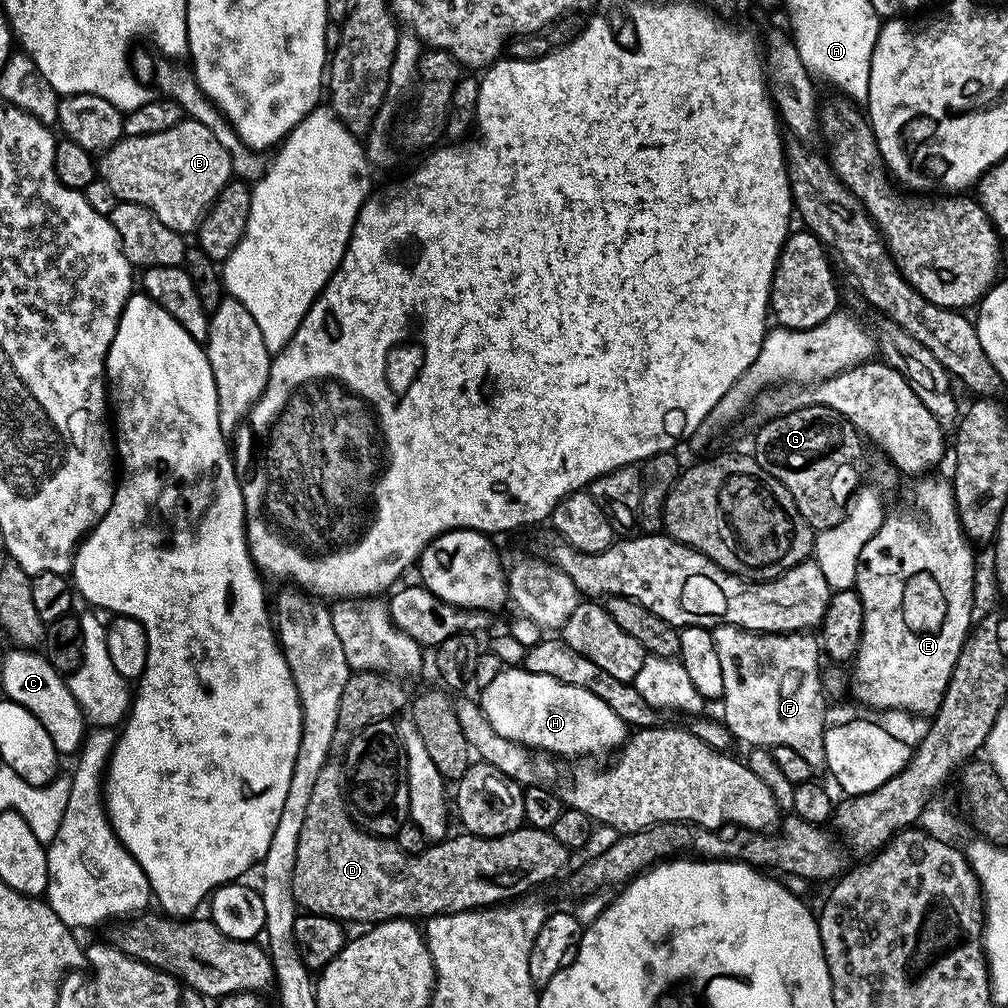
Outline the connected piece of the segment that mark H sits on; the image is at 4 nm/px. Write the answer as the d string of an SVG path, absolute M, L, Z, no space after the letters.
M508 666L482 689L478 696L481 710L490 726L526 748L553 752L556 756L592 758L595 752L619 749L630 735L624 723L598 694L582 686L570 686L546 674L530 674L522 666Z

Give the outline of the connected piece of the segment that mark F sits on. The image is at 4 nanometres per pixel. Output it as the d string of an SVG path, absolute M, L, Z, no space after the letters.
M720 624L711 629L711 634L718 650L718 663L722 666L722 723L733 737L747 746L757 742L790 746L798 750L806 762L810 762L813 770L823 769L826 689L820 672L822 649L819 639L808 632L747 632L744 628L735 628L729 624Z

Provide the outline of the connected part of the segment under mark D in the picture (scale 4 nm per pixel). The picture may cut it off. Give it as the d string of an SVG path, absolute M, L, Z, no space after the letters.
M329 762L326 766L322 766L321 772L318 773L314 791L310 794L310 803L306 806L306 819L302 822L302 834L298 834L296 865L294 866L294 874L292 875L292 896L295 898L297 905L305 913L318 916L332 916L341 922L353 920L356 924L364 924L360 926L371 926L381 924L383 920L415 921L417 919L416 916L427 918L430 916L444 916L448 912L471 912L515 901L517 898L531 893L528 892L531 888L536 888L539 884L544 884L547 880L554 879L568 864L570 850L566 846L562 846L562 842L558 842L558 838L554 838L552 831L547 828L529 828L527 826L522 826L510 834L502 834L501 836L474 836L471 834L459 834L460 836L455 836L455 834L452 834L439 842L433 843L431 846L425 848L424 851L419 852L418 855L411 856L396 845L395 839L372 836L356 823L353 813L350 811L349 801L346 799L349 792L348 770L344 767L343 763Z

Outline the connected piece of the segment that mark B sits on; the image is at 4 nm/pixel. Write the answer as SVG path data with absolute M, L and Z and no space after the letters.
M185 118L178 122L178 126L162 130L162 134L125 136L99 157L98 176L106 182L106 186L110 186L110 190L114 190L117 201L146 206L146 210L154 213L162 226L170 226L170 230L189 234L199 229L201 220L216 203L220 191L233 179L234 173L232 156L222 146L222 142L218 142L218 138L214 138L214 134L202 122Z

